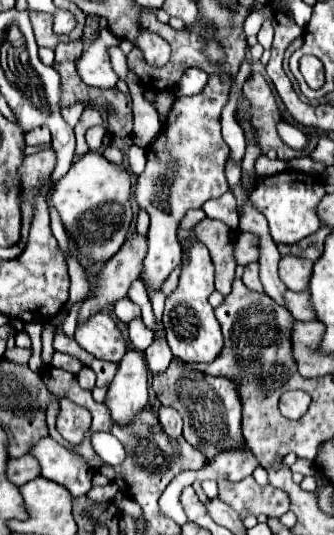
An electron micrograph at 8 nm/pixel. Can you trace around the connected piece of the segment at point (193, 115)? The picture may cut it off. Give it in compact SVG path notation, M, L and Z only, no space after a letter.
M209 76L207 86L203 88L201 94L179 96L175 100L165 128L161 130L157 140L147 148L147 168L137 178L137 186L135 186L135 200L139 208L145 208L151 216L149 250L143 260L143 276L141 276L147 290L159 290L161 284L171 274L171 270L181 264L181 244L177 240L177 228L185 212L191 208L201 208L205 200L217 198L229 190L229 184L225 180L225 164L229 158L229 146L221 138L221 124L219 124L219 116L221 116L223 106L227 104L227 98L229 98L229 84L225 84L219 76Z

